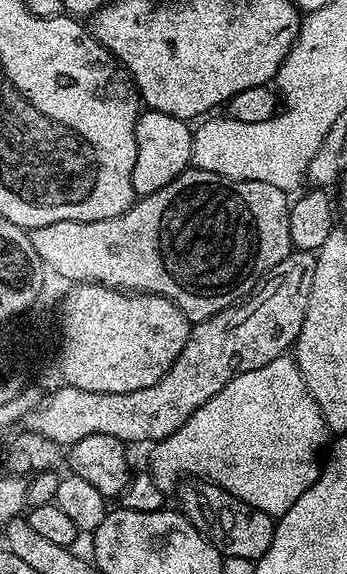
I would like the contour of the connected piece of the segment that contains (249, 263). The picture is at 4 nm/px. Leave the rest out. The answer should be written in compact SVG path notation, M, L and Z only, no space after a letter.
M188 168L177 175L172 182L165 184L157 192L140 197L131 203L131 207L121 216L113 216L109 220L57 220L57 224L45 224L41 228L33 228L29 233L33 252L37 252L40 263L47 266L59 278L68 278L68 283L98 282L100 286L109 286L112 290L134 292L137 294L159 294L167 298L176 308L187 317L187 321L194 324L204 322L222 310L232 309L240 300L246 299L262 283L268 270L272 270L285 256L293 253L291 237L289 236L289 205L288 195L281 188L273 188L273 184L264 182L230 182L228 178L217 176L213 172L205 172Z

